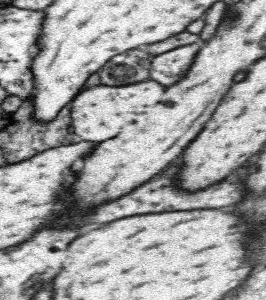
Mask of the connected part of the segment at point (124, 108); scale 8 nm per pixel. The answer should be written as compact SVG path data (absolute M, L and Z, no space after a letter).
M147 80L147 82L137 82L131 86L95 86L85 90L73 100L73 130L83 138L91 142L103 142L107 138L115 138L115 134L121 132L123 126L129 122L135 122L135 118L143 112L147 112L151 106L161 102L161 94L165 94L165 86Z

